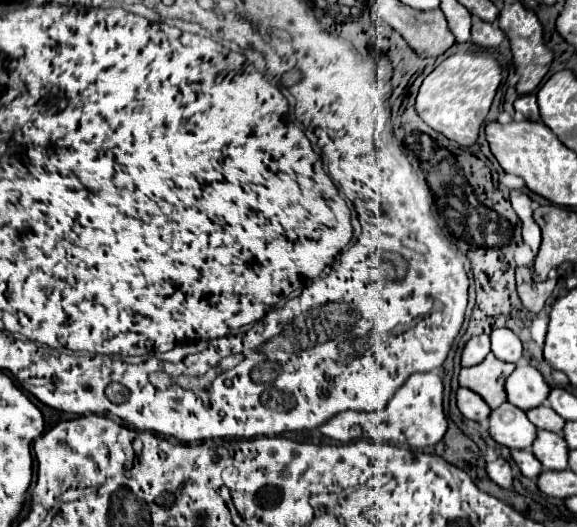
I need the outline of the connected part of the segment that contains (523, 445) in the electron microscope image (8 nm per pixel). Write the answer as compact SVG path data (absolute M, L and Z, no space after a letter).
M502 403L490 415L490 435L510 449L530 449L536 439L536 427L526 413L510 403Z

